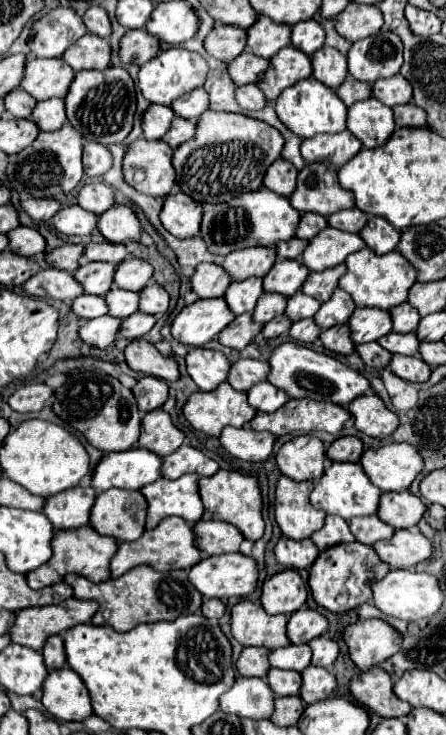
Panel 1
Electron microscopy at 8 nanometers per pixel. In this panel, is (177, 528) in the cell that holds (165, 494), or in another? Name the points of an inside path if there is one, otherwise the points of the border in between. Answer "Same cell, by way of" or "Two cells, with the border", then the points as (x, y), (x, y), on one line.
Two cells, with the border (146, 529), (156, 528), (165, 518), (171, 516), (180, 516), (181, 518), (184, 518), (187, 522), (190, 522), (194, 525)

